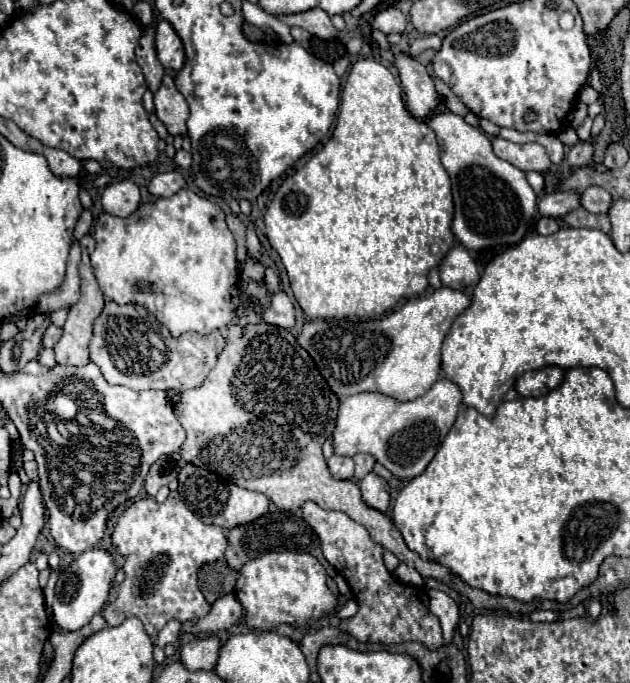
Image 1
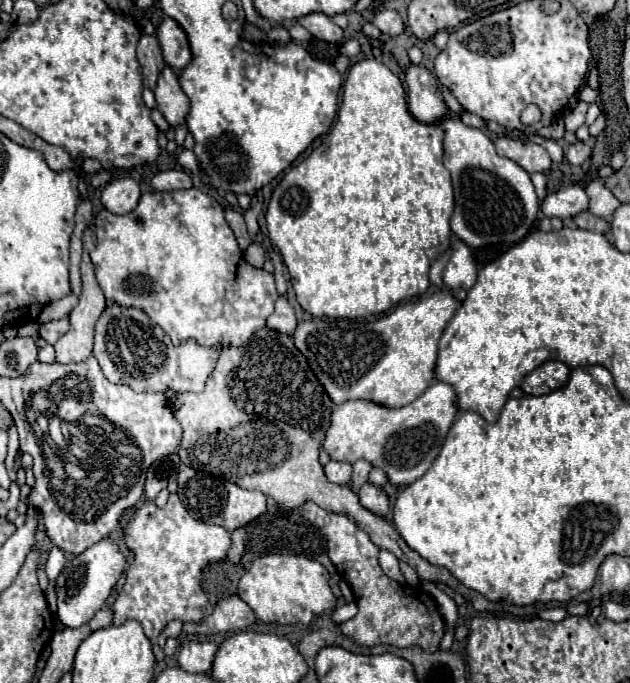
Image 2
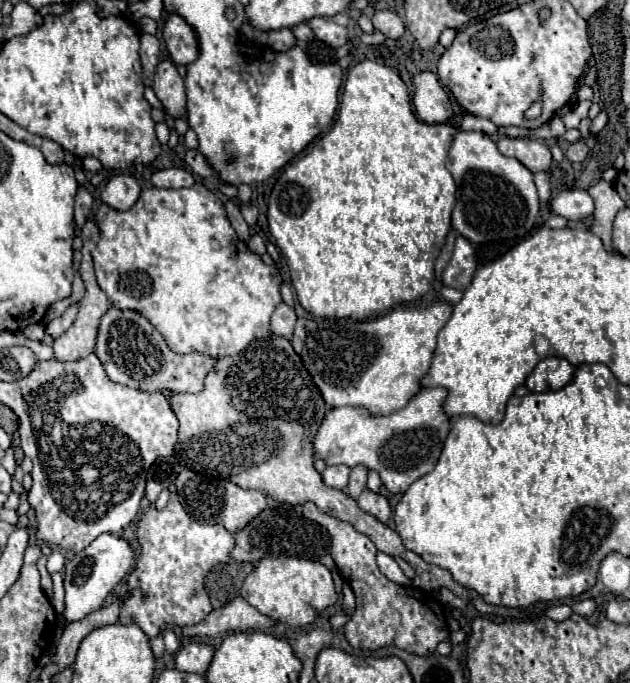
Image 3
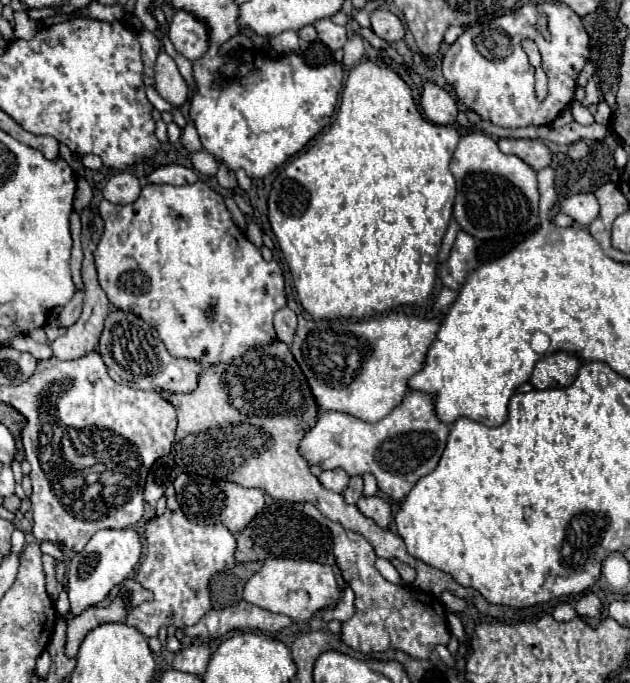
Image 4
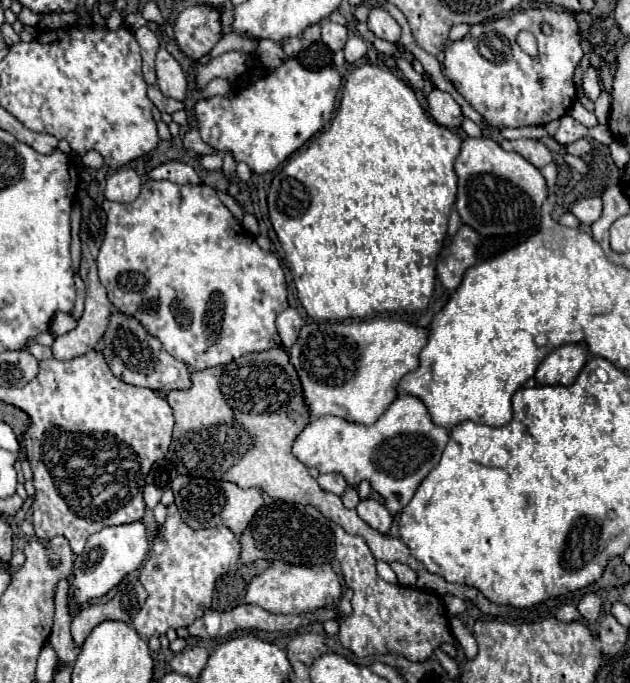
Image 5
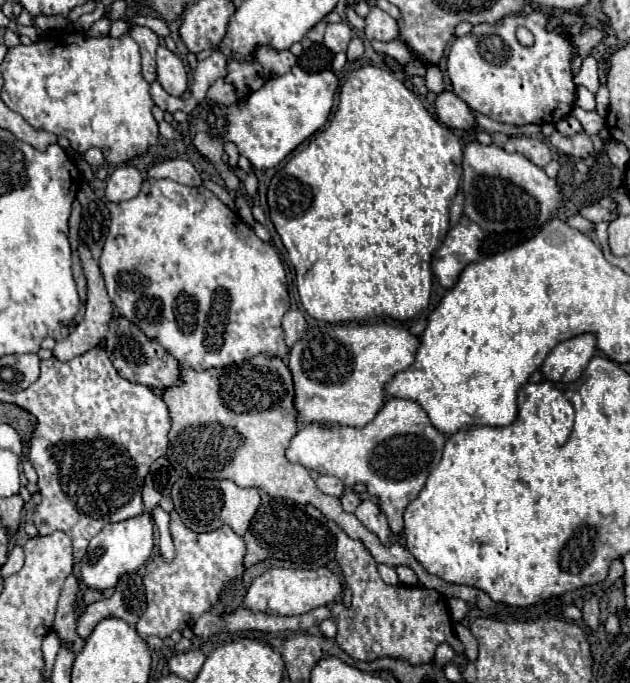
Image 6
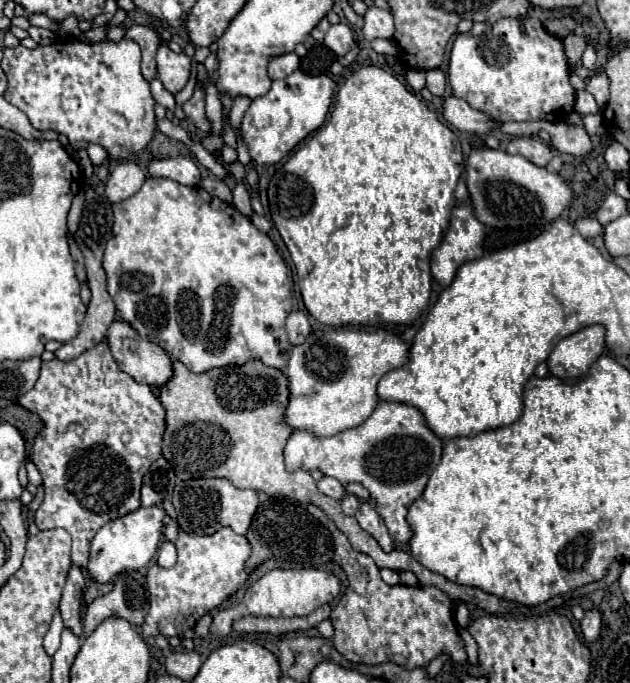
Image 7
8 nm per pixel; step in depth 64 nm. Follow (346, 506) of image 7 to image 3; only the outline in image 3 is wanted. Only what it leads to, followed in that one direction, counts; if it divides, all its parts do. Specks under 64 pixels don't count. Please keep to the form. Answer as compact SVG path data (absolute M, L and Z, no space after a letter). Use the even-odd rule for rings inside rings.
M354 466L352 468L352 474L350 474L350 482L348 482L348 488L346 492L356 500L360 496L360 492L366 488L366 474L368 474L368 468L366 466Z

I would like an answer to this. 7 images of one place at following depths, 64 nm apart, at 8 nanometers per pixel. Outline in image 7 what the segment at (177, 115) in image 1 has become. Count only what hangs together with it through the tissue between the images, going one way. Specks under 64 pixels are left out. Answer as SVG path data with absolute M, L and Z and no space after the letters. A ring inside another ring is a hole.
M162 44L158 48L156 62L158 62L158 78L162 80L164 88L172 94L178 94L188 82L190 58L184 52L176 54L166 44Z

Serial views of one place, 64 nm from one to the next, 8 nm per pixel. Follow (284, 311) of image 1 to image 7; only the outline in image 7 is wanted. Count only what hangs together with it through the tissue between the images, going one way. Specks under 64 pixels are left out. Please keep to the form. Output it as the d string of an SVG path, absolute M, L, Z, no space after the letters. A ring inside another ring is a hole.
M300 310L290 312L286 318L286 332L288 332L288 340L292 346L302 344L304 338L310 334L310 322L308 322L306 314Z

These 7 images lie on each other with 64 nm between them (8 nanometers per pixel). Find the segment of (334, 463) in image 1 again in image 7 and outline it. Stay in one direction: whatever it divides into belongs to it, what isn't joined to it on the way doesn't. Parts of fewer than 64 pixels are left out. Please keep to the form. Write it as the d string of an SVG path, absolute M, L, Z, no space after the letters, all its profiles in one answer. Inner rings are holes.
M324 476L324 478L318 482L318 490L320 490L322 494L330 496L330 498L336 498L336 500L340 500L340 498L346 494L344 486L342 486L336 478L330 478L330 476Z

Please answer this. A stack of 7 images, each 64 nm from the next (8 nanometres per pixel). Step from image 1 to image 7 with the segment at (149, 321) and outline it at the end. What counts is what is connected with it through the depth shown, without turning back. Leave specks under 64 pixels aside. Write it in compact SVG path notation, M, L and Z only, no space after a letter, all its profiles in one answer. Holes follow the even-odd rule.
M114 320L108 328L108 346L110 346L110 352L116 360L116 364L120 366L122 372L126 372L128 376L132 376L136 382L140 384L148 384L148 386L158 386L162 388L170 378L172 378L172 360L170 356L166 354L164 348L160 348L158 344L146 340L146 338L140 338L140 334L124 320Z

